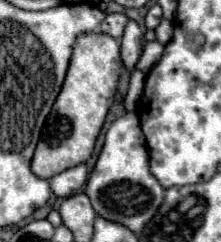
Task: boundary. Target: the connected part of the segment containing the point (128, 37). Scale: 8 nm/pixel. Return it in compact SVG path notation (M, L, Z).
M128 21L120 45L122 45L122 61L124 61L124 67L126 67L126 71L132 73L136 69L136 63L138 63L142 51L144 51L142 29L138 27L136 21Z

